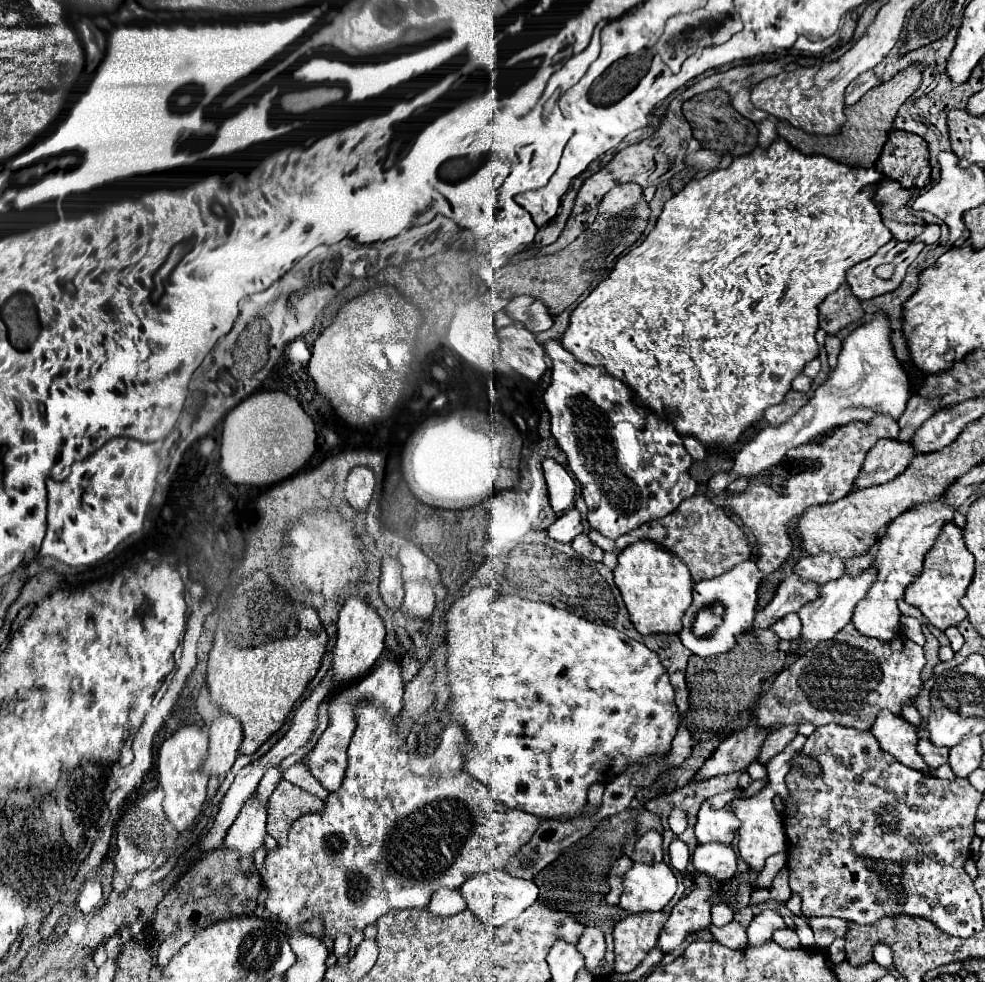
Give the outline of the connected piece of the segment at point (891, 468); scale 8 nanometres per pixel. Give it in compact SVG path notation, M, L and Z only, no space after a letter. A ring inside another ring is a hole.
M897 439L877 441L877 445L873 445L865 461L865 473L861 475L861 481L857 481L857 489L881 485L895 479L909 467L915 455L917 451L911 441Z

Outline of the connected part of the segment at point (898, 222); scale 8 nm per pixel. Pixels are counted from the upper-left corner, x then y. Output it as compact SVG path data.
M885 179L883 183L877 183L875 201L883 203L881 205L883 223L899 241L911 241L925 229L925 221L915 217L907 207L911 197L913 197L911 191L901 187L897 181Z

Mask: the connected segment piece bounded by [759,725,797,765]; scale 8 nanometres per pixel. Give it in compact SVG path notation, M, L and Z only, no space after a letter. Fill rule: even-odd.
M787 725L787 727L781 727L781 729L775 729L773 733L769 733L769 737L765 739L763 743L763 751L759 755L759 761L763 765L767 765L777 753L781 753L789 741L793 741L797 737L797 727L795 725Z

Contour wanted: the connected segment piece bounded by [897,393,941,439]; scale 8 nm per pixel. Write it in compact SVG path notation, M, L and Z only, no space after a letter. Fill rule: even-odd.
M917 393L911 395L907 409L899 421L901 433L897 439L911 439L915 435L915 431L939 409L941 409L941 399L927 399L927 397L921 397Z

